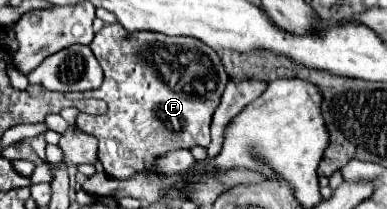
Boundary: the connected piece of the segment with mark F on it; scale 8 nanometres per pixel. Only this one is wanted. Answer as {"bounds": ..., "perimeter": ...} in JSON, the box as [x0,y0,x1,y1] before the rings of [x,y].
{"bounds":[67,25,229,179],"perimeter":[[[105,25],[95,39],[91,41],[91,51],[95,53],[101,69],[105,71],[103,85],[85,93],[67,93],[67,99],[103,99],[109,109],[105,115],[87,115],[79,113],[75,125],[93,135],[99,141],[99,161],[107,175],[115,179],[129,179],[133,175],[157,175],[165,177],[155,169],[155,161],[175,149],[191,149],[195,145],[209,145],[209,123],[213,109],[217,109],[223,89],[229,81],[221,57],[213,53],[207,45],[193,37],[169,37],[155,31],[137,31],[125,33],[121,25]]]}

